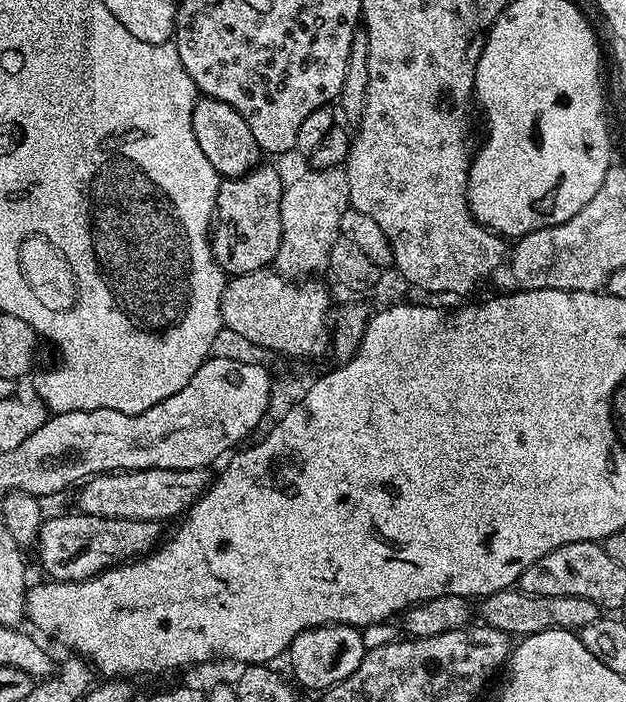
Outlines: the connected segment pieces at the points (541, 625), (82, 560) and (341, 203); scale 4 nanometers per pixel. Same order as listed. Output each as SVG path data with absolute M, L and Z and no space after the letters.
M519 587L503 588L483 597L478 604L478 616L489 628L505 632L510 638L523 638L542 630L566 630L579 633L582 626L600 619L602 610L590 598L573 596L531 596Z
M72 510L65 516L49 515L43 521L34 552L37 552L41 566L56 579L53 581L89 580L107 568L147 555L161 543L160 528L161 525L154 521L88 516Z
M343 167L312 168L289 183L282 194L282 242L275 271L289 278L312 278L328 268L330 250L340 236L342 214L350 207L348 176Z

